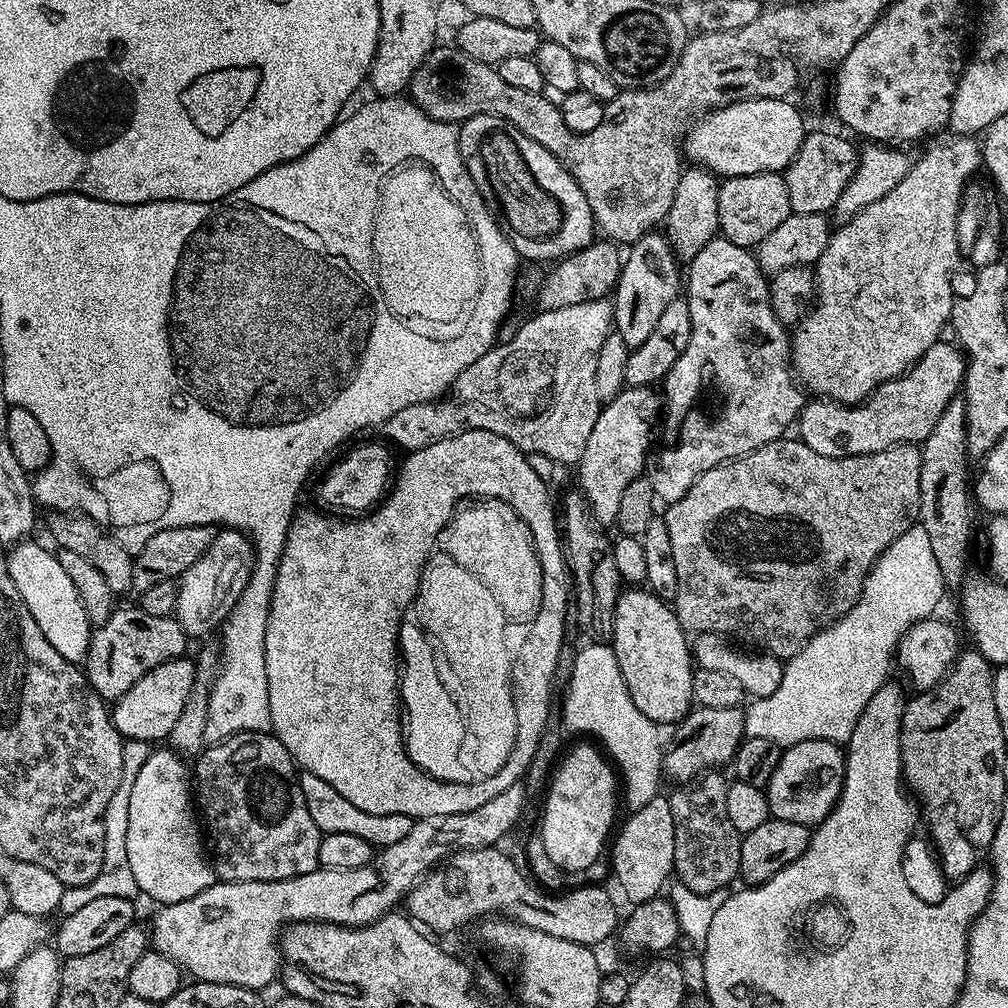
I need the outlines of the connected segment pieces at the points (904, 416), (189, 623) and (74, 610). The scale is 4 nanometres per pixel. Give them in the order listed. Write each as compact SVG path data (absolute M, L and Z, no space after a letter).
M937 342L922 354L922 358L913 368L903 372L894 380L878 385L868 399L859 404L839 404L827 398L812 398L805 403L798 417L798 439L817 454L826 454L826 458L846 458L862 454L878 454L890 450L899 444L923 445L924 439L934 430L934 422L942 418L942 410L961 391L966 371L966 357L955 343Z
M234 528L217 531L210 548L190 570L181 574L176 585L176 611L174 619L180 623L182 630L192 638L203 632L219 629L227 620L230 610L242 598L242 590L250 582L250 574L254 566L256 551L252 549L252 541Z
M29 538L11 545L7 553L10 578L14 578L14 586L18 586L18 594L22 594L22 602L26 602L30 618L34 618L34 622L38 622L38 630L46 634L46 642L50 642L50 646L54 646L62 658L79 665L88 655L94 626L86 618L82 598L78 598L78 589L67 576L59 555L34 541Z

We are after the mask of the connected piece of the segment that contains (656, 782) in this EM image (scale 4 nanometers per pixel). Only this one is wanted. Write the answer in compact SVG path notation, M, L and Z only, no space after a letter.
M588 642L585 645L572 660L572 677L564 696L564 724L572 732L589 732L601 740L603 751L614 761L622 777L623 803L625 800L628 808L635 810L645 806L661 791L661 729L634 706L634 698L630 698L630 690L626 690L611 643Z

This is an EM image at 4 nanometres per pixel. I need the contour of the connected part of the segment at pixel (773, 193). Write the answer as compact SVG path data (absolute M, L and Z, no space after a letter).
M779 172L729 176L718 190L719 235L725 240L749 250L766 238L766 234L778 230L782 222L793 213L790 198L786 195L786 182Z

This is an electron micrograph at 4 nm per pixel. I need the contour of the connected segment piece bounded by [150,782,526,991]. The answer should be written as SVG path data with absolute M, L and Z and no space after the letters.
M517 782L506 786L502 794L490 798L478 810L466 814L438 814L434 818L413 819L410 834L400 841L379 849L372 861L358 870L330 870L315 868L310 874L302 874L285 880L226 880L211 884L206 890L186 898L186 902L163 905L150 923L150 936L155 951L166 954L177 965L193 975L199 983L237 985L252 991L264 990L279 975L282 968L282 953L279 937L282 927L291 923L316 920L320 923L343 924L345 927L367 927L403 901L415 884L419 884L437 864L453 852L465 848L491 848L499 845L503 836L512 832L512 827L524 816L526 788Z

